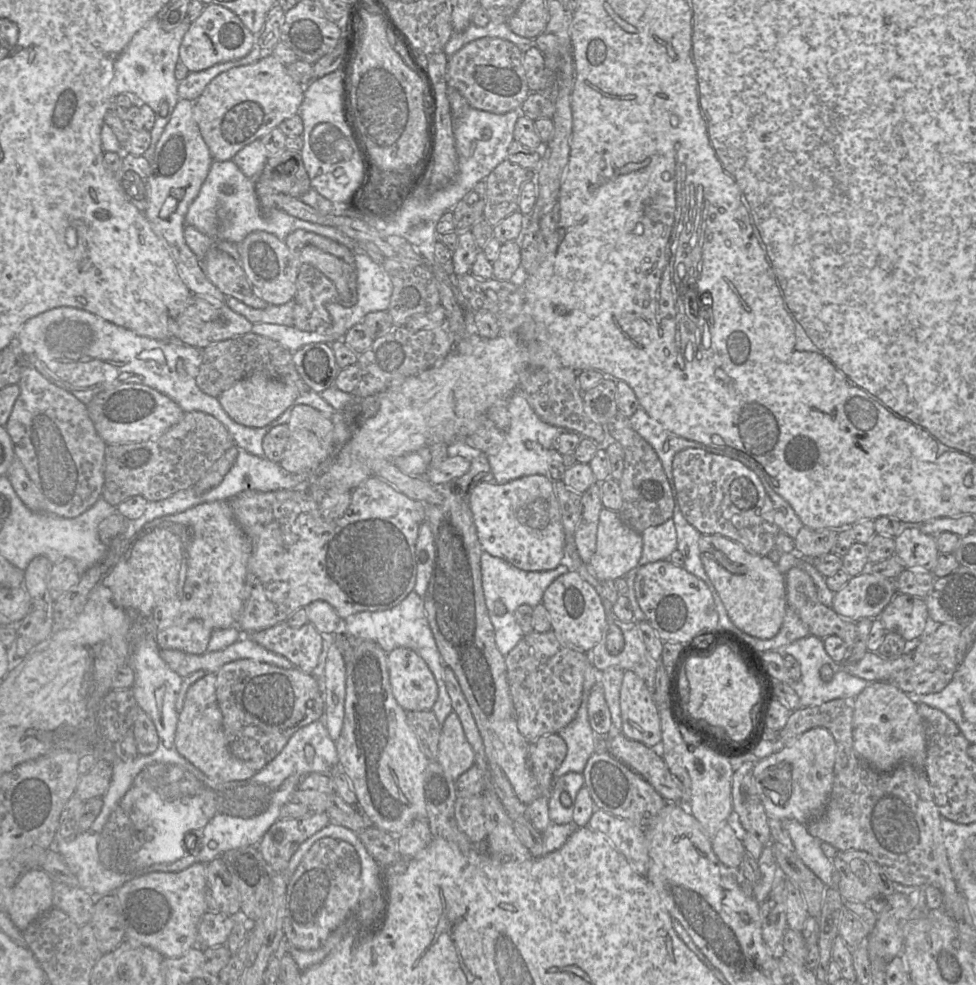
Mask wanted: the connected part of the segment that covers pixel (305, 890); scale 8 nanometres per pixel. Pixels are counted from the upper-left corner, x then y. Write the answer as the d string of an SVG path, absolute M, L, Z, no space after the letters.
M333 838L316 841L287 885L283 923L286 944L304 951L318 949L332 931L356 913L360 891L361 862L355 848Z

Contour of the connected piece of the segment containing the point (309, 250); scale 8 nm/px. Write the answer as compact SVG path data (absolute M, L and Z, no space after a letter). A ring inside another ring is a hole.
M306 245L301 250L300 262L311 264L323 272L347 300L351 299L348 276L352 268L356 272L354 265L349 265L337 255L330 255L312 245Z

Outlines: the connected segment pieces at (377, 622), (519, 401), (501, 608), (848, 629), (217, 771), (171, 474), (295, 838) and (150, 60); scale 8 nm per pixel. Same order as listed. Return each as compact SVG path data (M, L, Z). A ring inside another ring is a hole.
M414 590L397 606L384 611L364 611L356 613L342 621L341 632L356 640L370 640L381 646L387 653L396 648L409 648L416 652L428 665L438 686L438 697L432 708L438 722L443 725L453 711L451 698L443 681L445 664L441 658L429 626L423 597Z
M515 390L508 401L508 411L510 415L510 427L506 433L504 442L498 447L494 447L485 452L489 461L491 472L496 484L505 484L512 480L530 476L543 475L548 479L553 479L549 471L548 450L553 448L554 441L565 432L571 432L563 427L553 426L544 422L533 410L521 390Z
M483 552L481 556L482 588L485 603L495 632L495 643L500 653L506 657L524 637L517 624L514 613L521 605L535 607L542 602L546 589L559 576L571 571L569 567L560 565L549 571L523 571L504 560Z
M792 567L784 574L787 608L792 609L800 620L808 627L810 635L824 639L834 635L841 638L848 648L852 647L856 639L856 622L840 617L832 607L822 604L818 598L817 588L811 577L802 569Z
M206 674L192 684L179 713L174 746L177 752L214 782L246 780L257 772L234 757L227 745L223 716L216 695L216 674Z
M200 411L186 412L175 426L154 439L108 444L101 496L115 507L135 495L141 495L148 501L163 500L180 490L193 487L233 445L233 438L227 428L215 417Z
M326 812L310 813L305 818L277 820L257 845L272 871L285 872L298 847L330 824Z
M157 17L152 18L130 39L115 62L112 100L121 93L133 93L155 112L155 124L150 130L151 143L142 155L150 163L155 153L156 144L179 100L179 82L175 78L174 70L179 61L179 48L182 39L190 26L191 22L182 22L177 28L166 31L161 27Z

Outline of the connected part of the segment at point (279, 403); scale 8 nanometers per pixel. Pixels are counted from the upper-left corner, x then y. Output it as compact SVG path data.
M255 372L236 382L217 398L225 412L235 422L261 428L276 420L300 396L295 383L284 383L261 372Z

